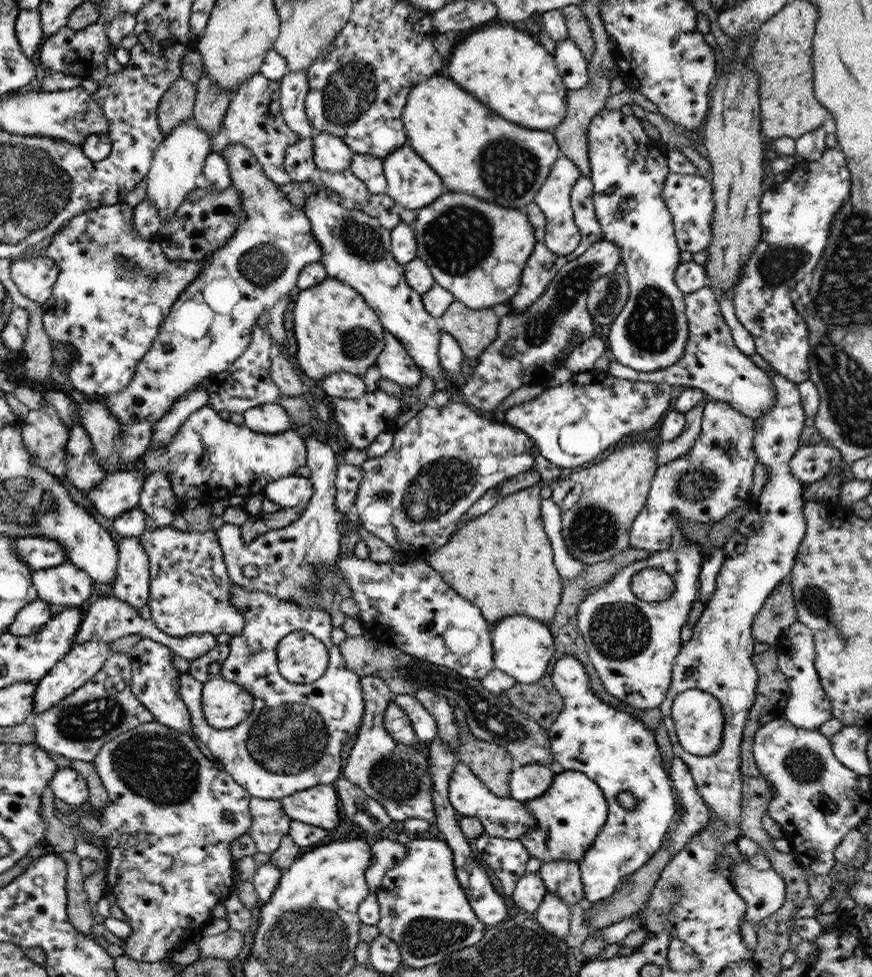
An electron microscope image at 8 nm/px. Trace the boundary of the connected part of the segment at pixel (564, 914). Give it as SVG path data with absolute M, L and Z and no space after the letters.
M547 891L536 911L536 922L556 938L564 938L570 930L570 907L553 892Z

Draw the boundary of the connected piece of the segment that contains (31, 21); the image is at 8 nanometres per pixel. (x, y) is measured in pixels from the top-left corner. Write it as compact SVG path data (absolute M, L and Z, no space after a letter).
M38 8L20 9L16 30L22 50L24 50L26 56L31 58L35 52L39 52L39 48L46 36L41 28Z

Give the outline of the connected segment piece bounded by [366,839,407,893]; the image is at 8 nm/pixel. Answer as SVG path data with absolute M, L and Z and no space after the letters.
M381 839L374 843L372 848L373 857L370 866L366 870L366 880L369 884L369 892L374 892L380 887L382 878L388 870L398 865L398 862L406 857L407 844Z

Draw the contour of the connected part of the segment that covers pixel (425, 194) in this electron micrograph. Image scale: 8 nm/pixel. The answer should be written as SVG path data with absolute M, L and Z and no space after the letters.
M408 144L402 145L383 158L383 171L387 180L385 193L397 202L400 208L417 211L434 202L442 194L444 186L438 173L434 174L434 169L430 168Z

